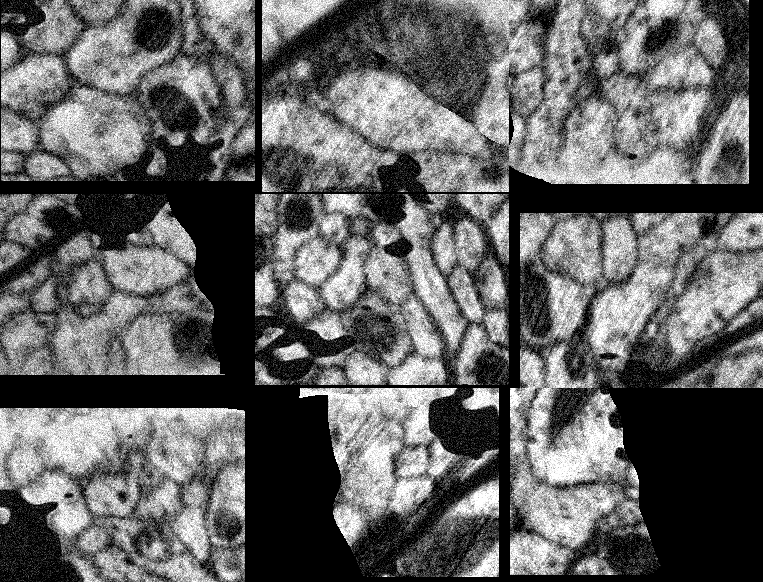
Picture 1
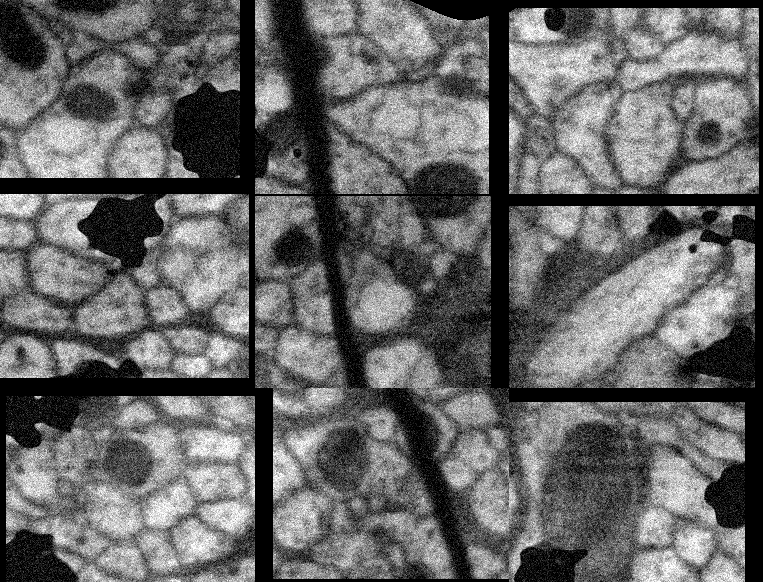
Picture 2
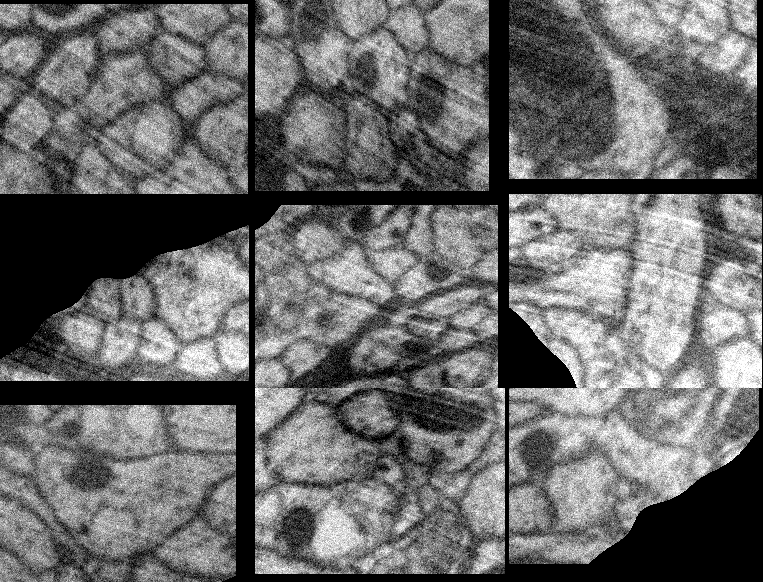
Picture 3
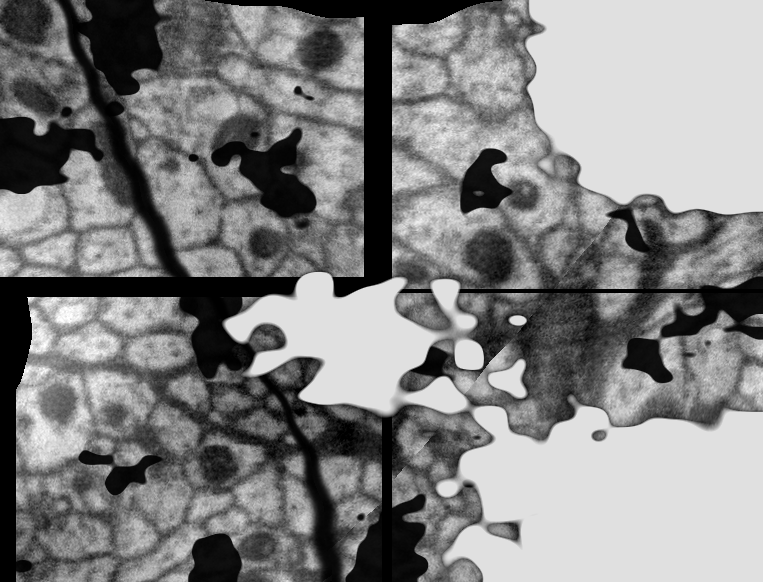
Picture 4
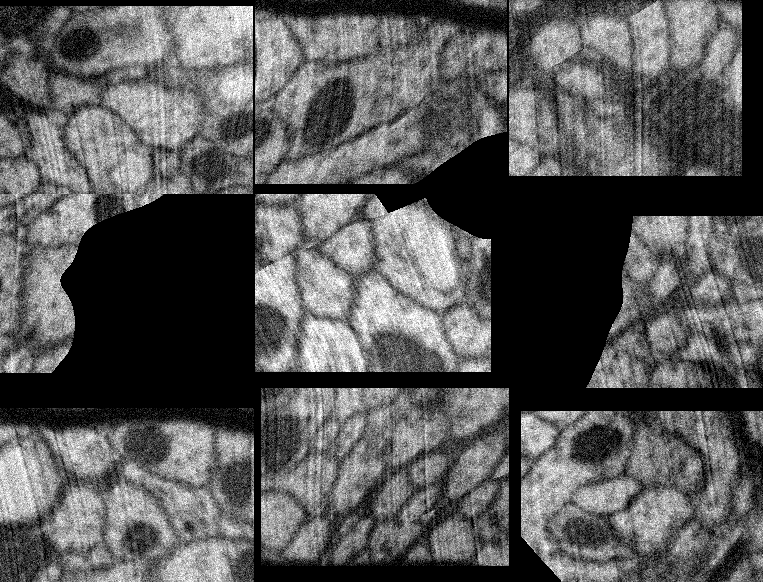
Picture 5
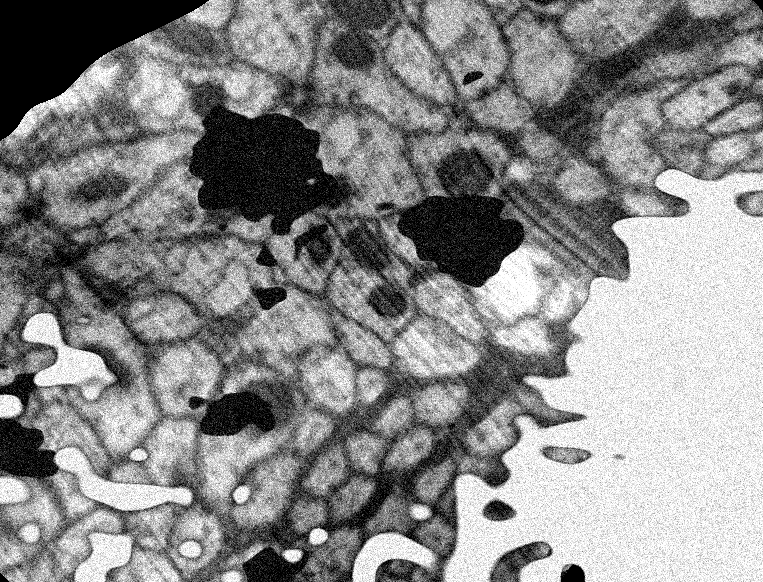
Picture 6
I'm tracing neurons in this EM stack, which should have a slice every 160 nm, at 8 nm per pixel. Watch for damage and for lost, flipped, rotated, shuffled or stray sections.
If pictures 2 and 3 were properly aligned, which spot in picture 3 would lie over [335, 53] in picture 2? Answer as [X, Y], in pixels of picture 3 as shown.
[514, 463]

